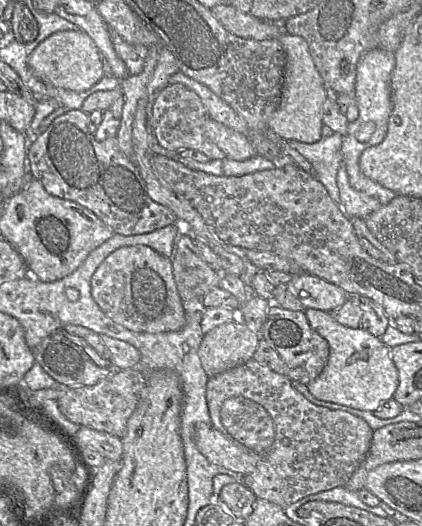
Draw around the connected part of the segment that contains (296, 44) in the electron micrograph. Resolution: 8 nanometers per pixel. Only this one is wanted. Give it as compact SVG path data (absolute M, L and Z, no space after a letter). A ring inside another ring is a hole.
M284 32L277 39L285 53L285 66L279 105L268 121L268 129L285 140L315 143L323 136L322 108L330 90L316 69L304 38Z

